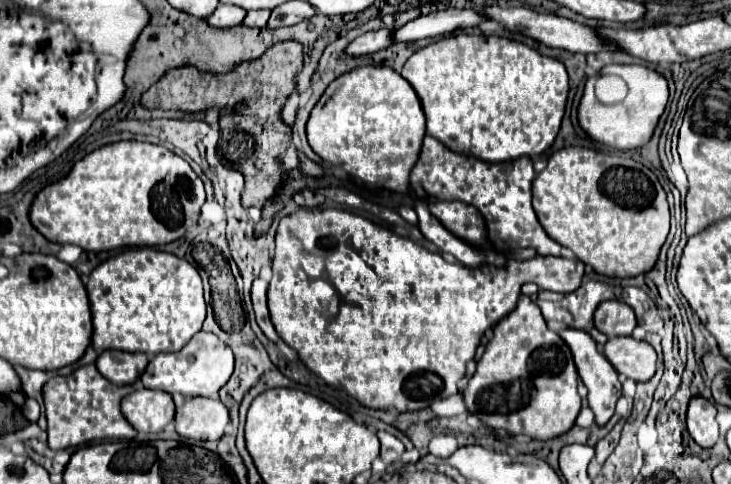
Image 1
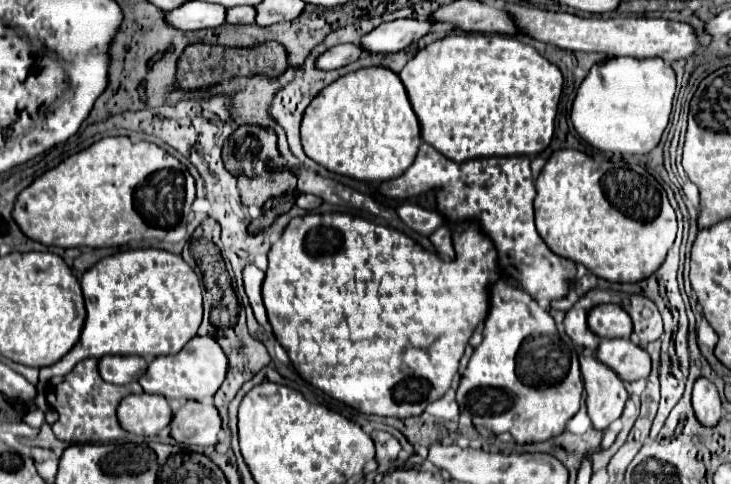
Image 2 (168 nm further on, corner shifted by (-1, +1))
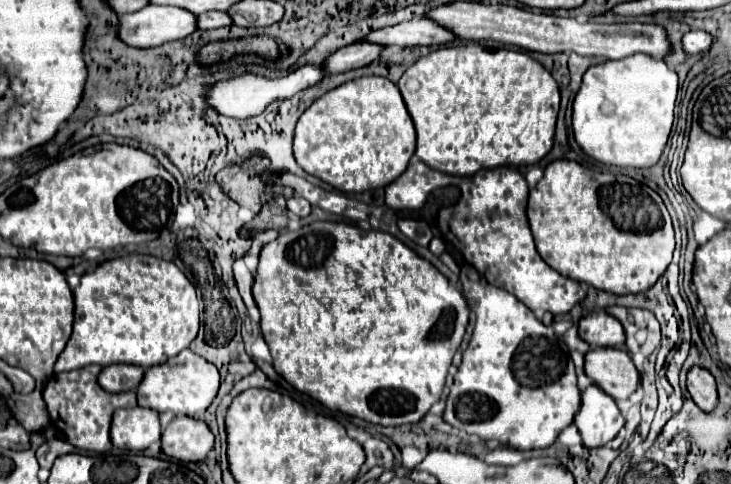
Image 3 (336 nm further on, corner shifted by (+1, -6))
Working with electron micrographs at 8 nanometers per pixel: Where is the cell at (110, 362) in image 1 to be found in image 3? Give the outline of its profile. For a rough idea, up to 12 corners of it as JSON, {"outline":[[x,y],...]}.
{"outline":[[138,365],[104,367],[102,389],[122,393],[136,389],[144,377]]}

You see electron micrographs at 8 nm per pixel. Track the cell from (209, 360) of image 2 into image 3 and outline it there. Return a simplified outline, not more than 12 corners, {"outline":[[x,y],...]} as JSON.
{"outline":[[194,351],[146,369],[138,405],[202,416],[220,385],[218,369]]}

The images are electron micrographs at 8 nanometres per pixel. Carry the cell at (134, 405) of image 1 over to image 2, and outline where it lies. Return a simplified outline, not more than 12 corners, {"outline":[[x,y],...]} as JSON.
{"outline":[[130,394],[118,422],[130,434],[156,436],[172,420],[164,396]]}

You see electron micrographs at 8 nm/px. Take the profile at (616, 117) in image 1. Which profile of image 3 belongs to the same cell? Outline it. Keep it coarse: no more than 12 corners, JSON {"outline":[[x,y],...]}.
{"outline":[[662,59],[592,65],[574,139],[600,163],[652,167],[678,75]]}

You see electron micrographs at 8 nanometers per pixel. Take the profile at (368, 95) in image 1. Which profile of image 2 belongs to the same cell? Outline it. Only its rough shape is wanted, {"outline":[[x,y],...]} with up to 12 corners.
{"outline":[[360,68],[312,100],[300,136],[326,170],[384,182],[420,124],[398,74]]}

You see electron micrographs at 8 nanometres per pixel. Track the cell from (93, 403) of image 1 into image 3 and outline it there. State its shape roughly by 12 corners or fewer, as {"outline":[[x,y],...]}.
{"outline":[[102,367],[53,374],[43,391],[53,426],[84,451],[112,449],[116,407],[134,391],[108,393]]}

